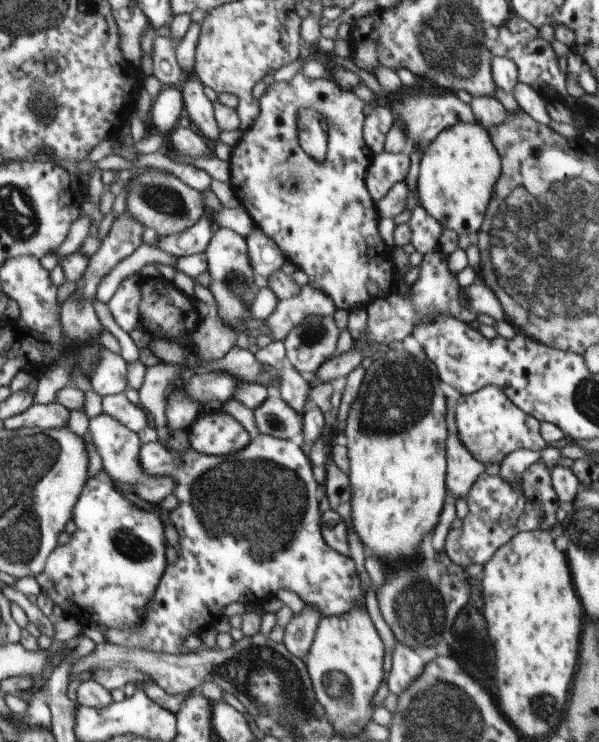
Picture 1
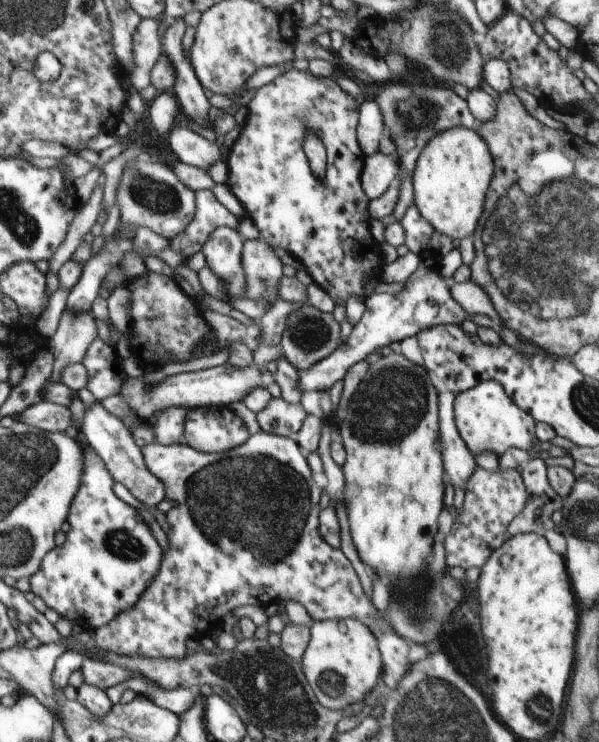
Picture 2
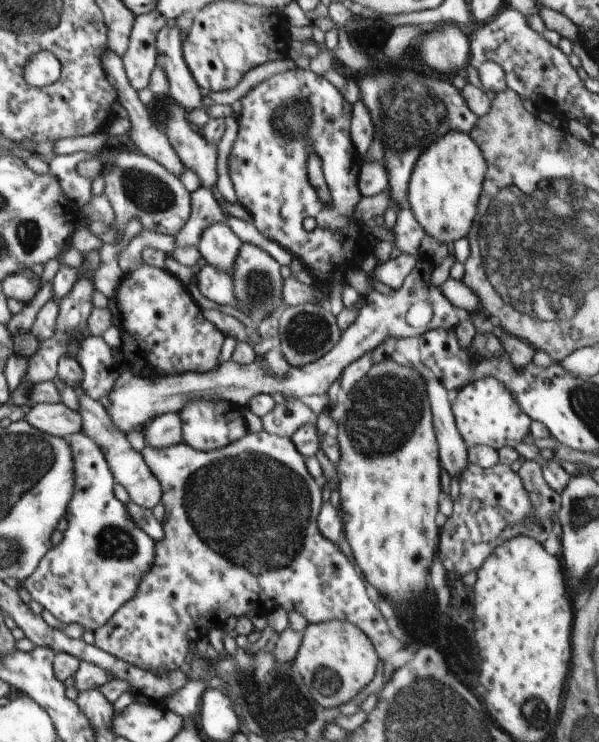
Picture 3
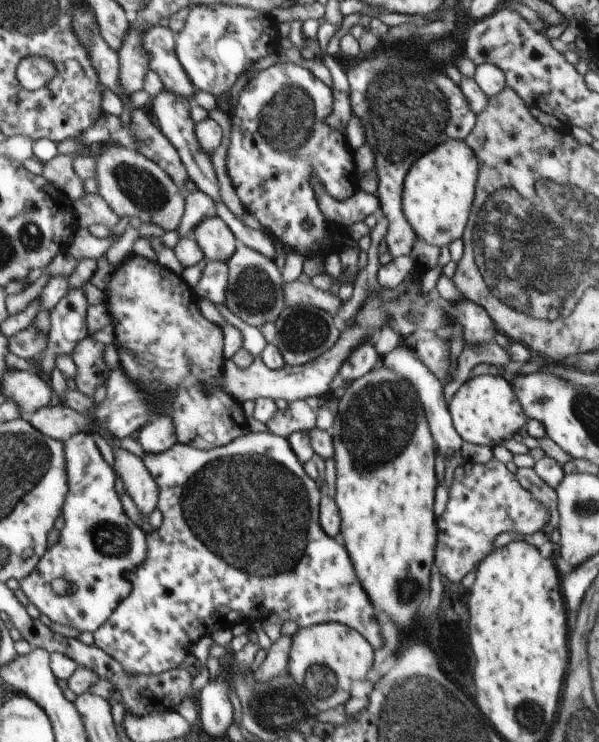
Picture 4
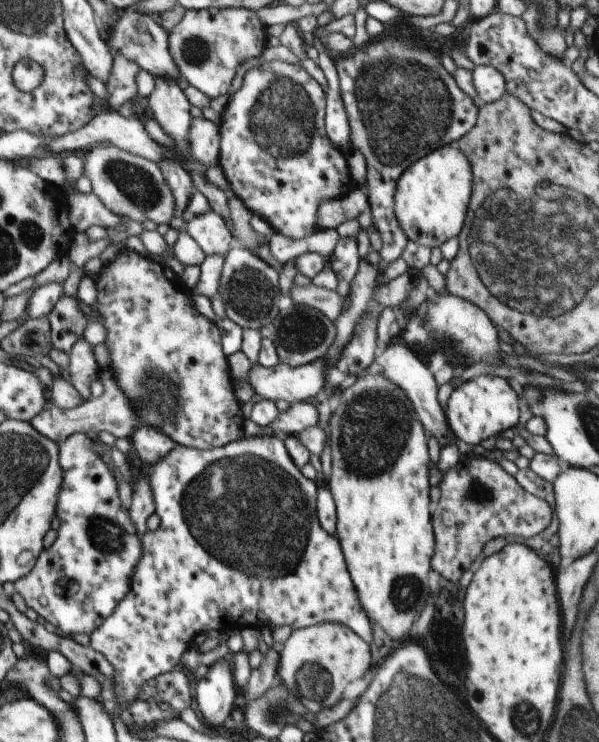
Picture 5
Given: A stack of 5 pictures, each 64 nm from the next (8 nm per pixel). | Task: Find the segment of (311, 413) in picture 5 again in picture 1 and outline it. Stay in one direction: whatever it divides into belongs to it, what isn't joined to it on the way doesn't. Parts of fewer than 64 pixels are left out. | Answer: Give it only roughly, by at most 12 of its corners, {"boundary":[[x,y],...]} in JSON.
{"boundary":[[282,398],[253,411],[259,433],[303,442],[303,416]]}

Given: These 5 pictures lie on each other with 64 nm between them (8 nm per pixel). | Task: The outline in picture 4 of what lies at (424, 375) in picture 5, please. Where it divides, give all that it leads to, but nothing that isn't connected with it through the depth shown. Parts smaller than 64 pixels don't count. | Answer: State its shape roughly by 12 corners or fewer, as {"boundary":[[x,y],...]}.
{"boundary":[[399,346],[379,364],[418,391],[437,452],[452,457],[454,428],[444,384]]}

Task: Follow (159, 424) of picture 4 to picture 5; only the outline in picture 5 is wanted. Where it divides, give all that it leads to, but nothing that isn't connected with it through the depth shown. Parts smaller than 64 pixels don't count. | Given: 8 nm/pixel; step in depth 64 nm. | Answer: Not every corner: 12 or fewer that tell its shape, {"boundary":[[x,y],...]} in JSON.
{"boundary":[[140,426],[130,437],[146,465],[167,455],[177,442],[156,427]]}

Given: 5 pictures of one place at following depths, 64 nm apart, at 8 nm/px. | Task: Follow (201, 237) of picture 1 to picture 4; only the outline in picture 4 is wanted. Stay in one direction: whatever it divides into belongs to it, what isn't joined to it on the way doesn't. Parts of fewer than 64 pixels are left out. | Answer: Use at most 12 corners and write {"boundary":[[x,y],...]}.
{"boundary":[[198,189],[186,194],[180,239],[204,219],[217,216],[215,202]]}

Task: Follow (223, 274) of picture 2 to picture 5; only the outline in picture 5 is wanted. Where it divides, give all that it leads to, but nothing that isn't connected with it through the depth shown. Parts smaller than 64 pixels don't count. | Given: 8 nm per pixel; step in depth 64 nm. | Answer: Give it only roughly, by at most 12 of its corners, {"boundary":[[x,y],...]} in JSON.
{"boundary":[[214,211],[188,219],[206,256],[225,256],[233,239]]}

